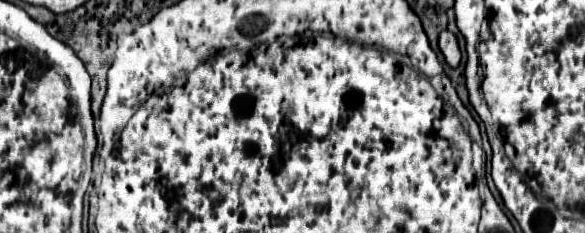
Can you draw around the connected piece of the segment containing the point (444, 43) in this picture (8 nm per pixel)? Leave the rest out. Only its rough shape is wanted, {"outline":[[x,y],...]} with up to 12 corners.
{"outline":[[449,31],[439,35],[447,65],[455,69],[461,61],[461,51],[455,35]]}

